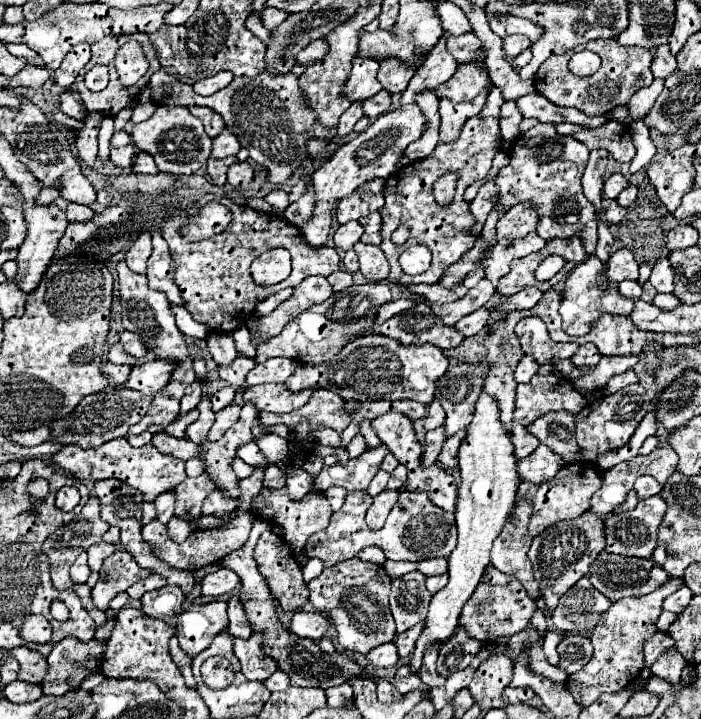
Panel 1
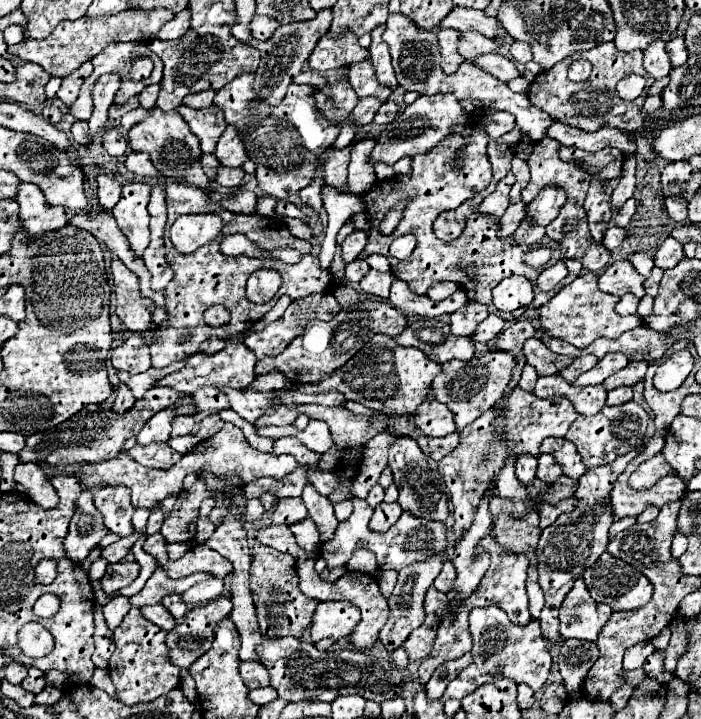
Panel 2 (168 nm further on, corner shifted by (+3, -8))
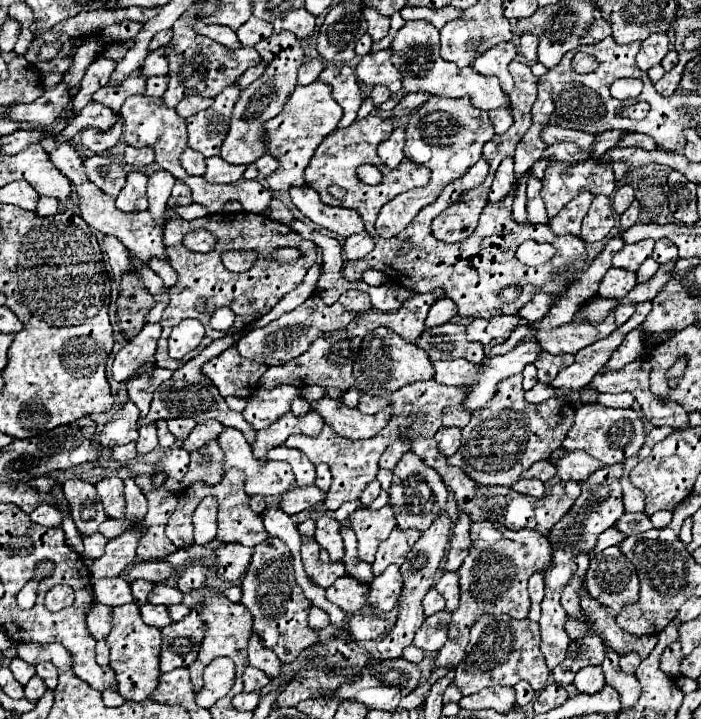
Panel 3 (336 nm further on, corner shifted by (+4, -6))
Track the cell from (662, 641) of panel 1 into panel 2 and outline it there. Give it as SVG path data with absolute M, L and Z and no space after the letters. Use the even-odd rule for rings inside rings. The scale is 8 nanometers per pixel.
M644 641L644 643L640 643L640 645L634 645L634 647L630 647L628 651L626 651L626 655L624 655L624 669L640 669L642 665L644 665L644 661L646 661L646 657L650 655L654 651L654 645L650 643L650 641Z

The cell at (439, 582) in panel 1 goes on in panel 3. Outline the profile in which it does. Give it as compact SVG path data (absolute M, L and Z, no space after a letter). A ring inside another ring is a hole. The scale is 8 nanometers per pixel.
M429 589L429 593L423 599L423 609L425 609L425 615L433 615L437 611L443 611L445 609L443 595L439 595L435 589Z

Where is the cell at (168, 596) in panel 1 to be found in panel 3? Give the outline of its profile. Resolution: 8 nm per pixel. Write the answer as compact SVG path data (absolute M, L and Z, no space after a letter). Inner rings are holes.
M147 603L147 605L141 607L141 615L143 615L143 621L147 625L153 625L157 629L163 629L163 627L167 627L171 623L169 611L167 611L165 605L151 605L151 603Z

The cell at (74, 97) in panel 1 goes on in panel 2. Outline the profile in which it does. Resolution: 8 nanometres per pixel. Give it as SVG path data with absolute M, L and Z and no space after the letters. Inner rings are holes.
M76 121L74 125L72 125L72 137L74 137L74 141L76 143L80 143L80 145L90 145L90 135L88 135L88 123L86 121Z

